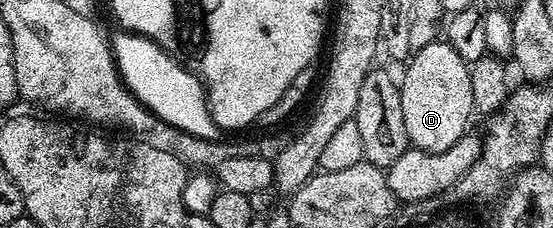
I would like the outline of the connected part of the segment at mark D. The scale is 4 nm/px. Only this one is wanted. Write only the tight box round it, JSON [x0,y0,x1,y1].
[400,40,474,152]

